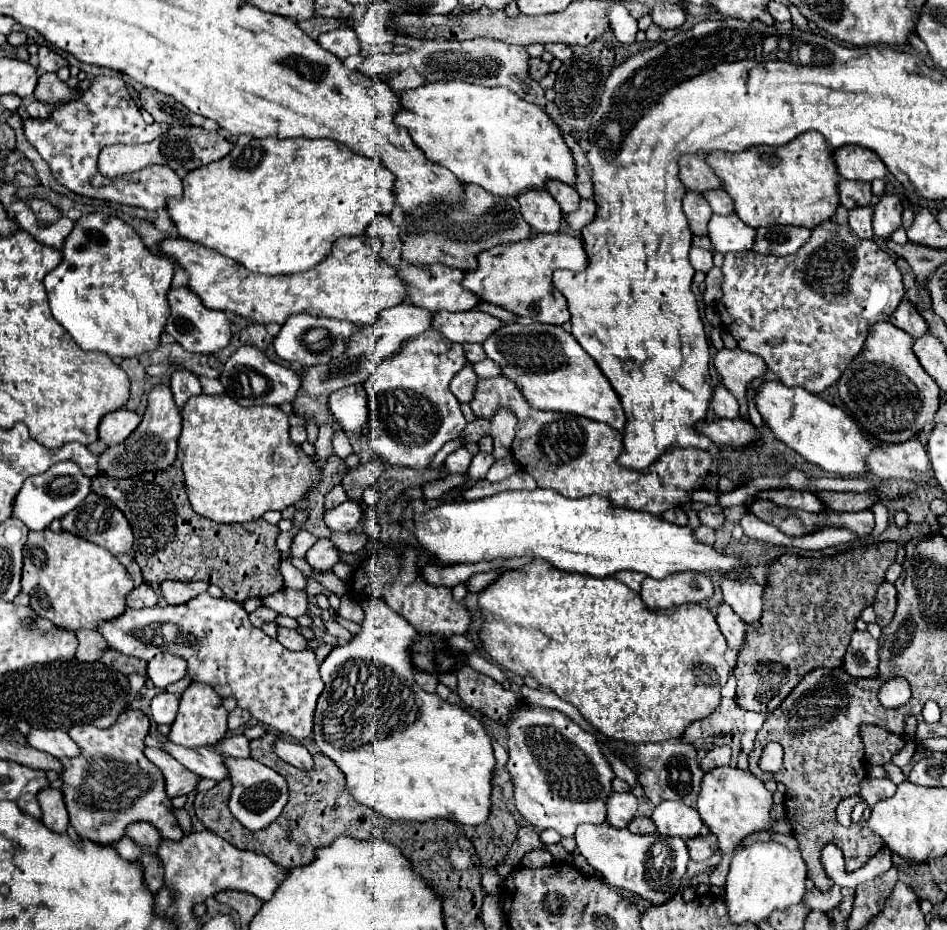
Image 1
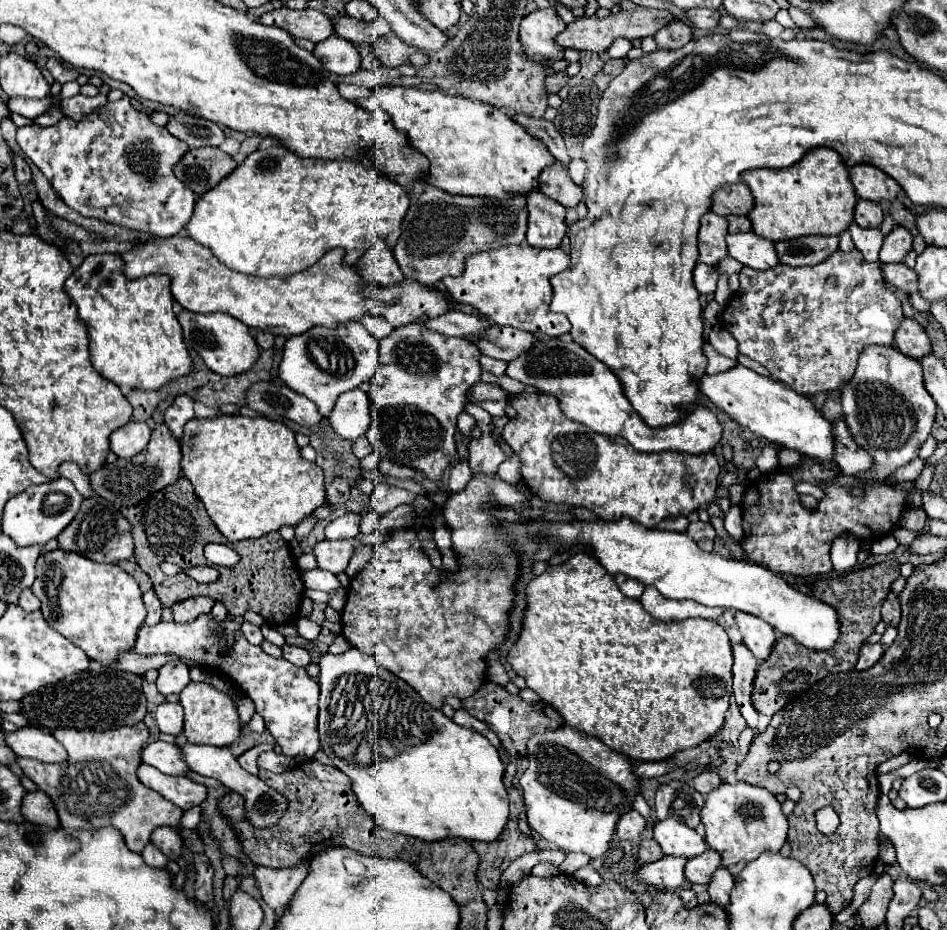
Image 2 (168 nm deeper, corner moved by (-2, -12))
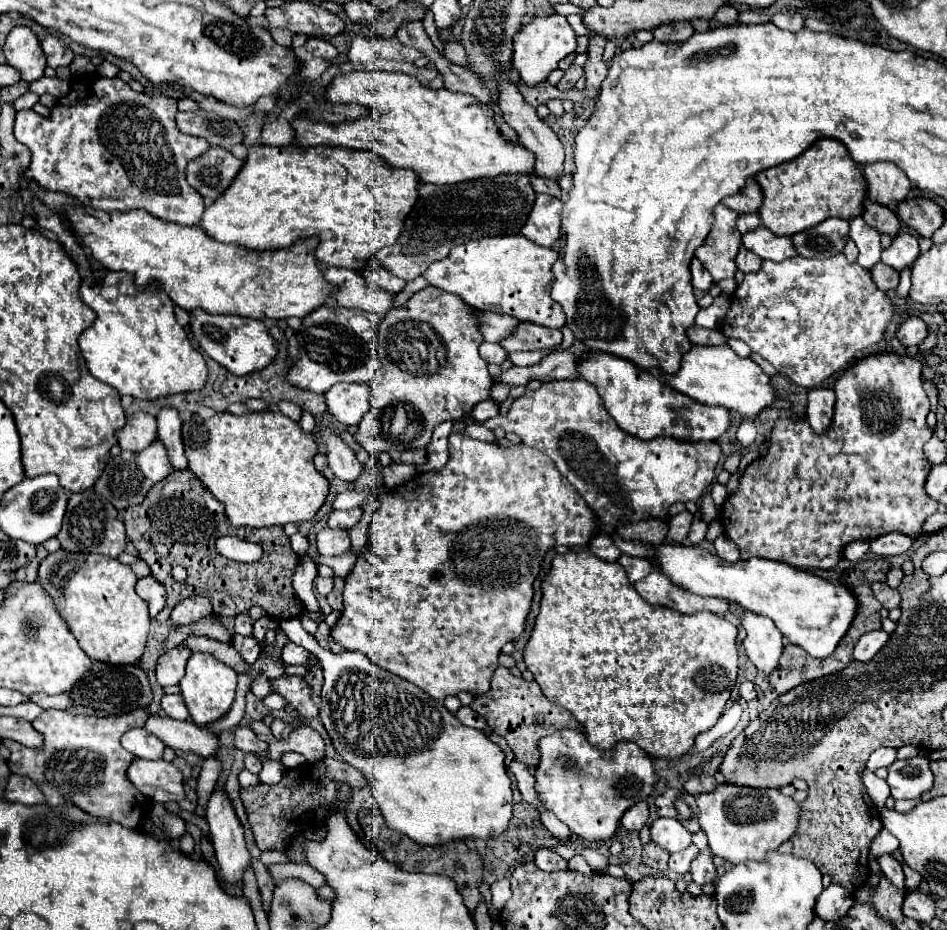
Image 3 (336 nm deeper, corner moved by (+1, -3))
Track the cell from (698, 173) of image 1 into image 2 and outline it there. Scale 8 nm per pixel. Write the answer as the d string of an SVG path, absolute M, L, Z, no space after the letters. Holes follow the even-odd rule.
M745 183L727 185L715 191L713 197L713 211L717 215L749 215L753 209L753 195Z

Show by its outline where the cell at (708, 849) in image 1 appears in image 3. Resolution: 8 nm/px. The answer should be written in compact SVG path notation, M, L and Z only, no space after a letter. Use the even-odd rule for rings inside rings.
M706 848L706 850L702 850L696 856L696 860L692 860L692 864L690 864L690 876L692 876L692 880L696 884L708 884L708 882L712 882L714 874L716 874L716 866L712 862L710 850Z

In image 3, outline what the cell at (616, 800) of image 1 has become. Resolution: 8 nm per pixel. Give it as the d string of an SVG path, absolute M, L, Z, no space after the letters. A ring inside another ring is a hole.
M636 802L628 812L624 812L620 824L626 830L640 830L648 820L648 804L646 802Z

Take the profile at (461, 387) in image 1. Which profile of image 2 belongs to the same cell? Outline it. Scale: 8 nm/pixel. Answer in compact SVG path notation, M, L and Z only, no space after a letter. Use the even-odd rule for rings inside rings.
M483 381L475 383L469 393L471 403L483 407L493 417L503 417L503 411L507 407L507 397L509 397L509 393L503 387L495 385L495 383L483 383Z

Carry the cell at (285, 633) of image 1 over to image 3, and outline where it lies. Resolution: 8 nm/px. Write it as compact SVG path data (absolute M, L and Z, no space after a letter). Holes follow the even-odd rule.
M288 642L284 648L282 648L282 660L286 664L304 664L310 668L310 660L308 660L310 652L304 650L302 646L294 644L294 642Z

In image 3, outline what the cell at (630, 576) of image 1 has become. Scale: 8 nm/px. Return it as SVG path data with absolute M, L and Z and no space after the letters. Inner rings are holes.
M622 554L618 558L618 562L624 566L626 570L626 576L632 584L636 584L638 580L646 578L650 572L652 572L652 564L648 564L646 558L634 558L634 556L628 556L628 554Z

